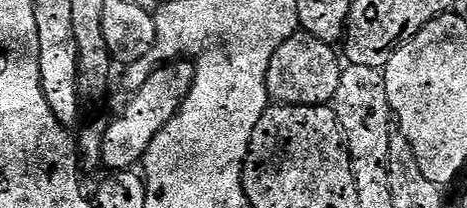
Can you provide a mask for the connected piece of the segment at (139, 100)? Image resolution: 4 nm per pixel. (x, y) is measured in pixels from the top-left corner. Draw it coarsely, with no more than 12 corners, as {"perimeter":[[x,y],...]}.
{"perimeter":[[192,60],[162,64],[104,126],[101,165],[129,171],[178,110]]}

